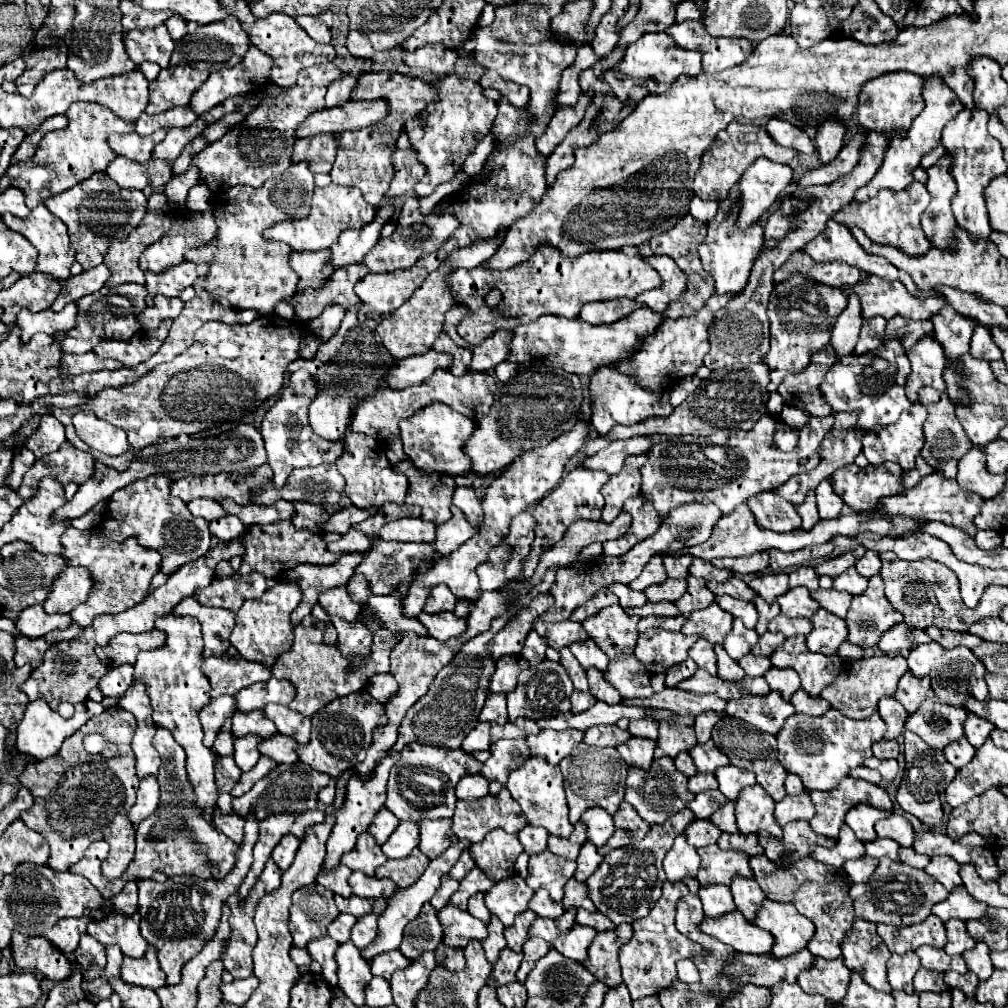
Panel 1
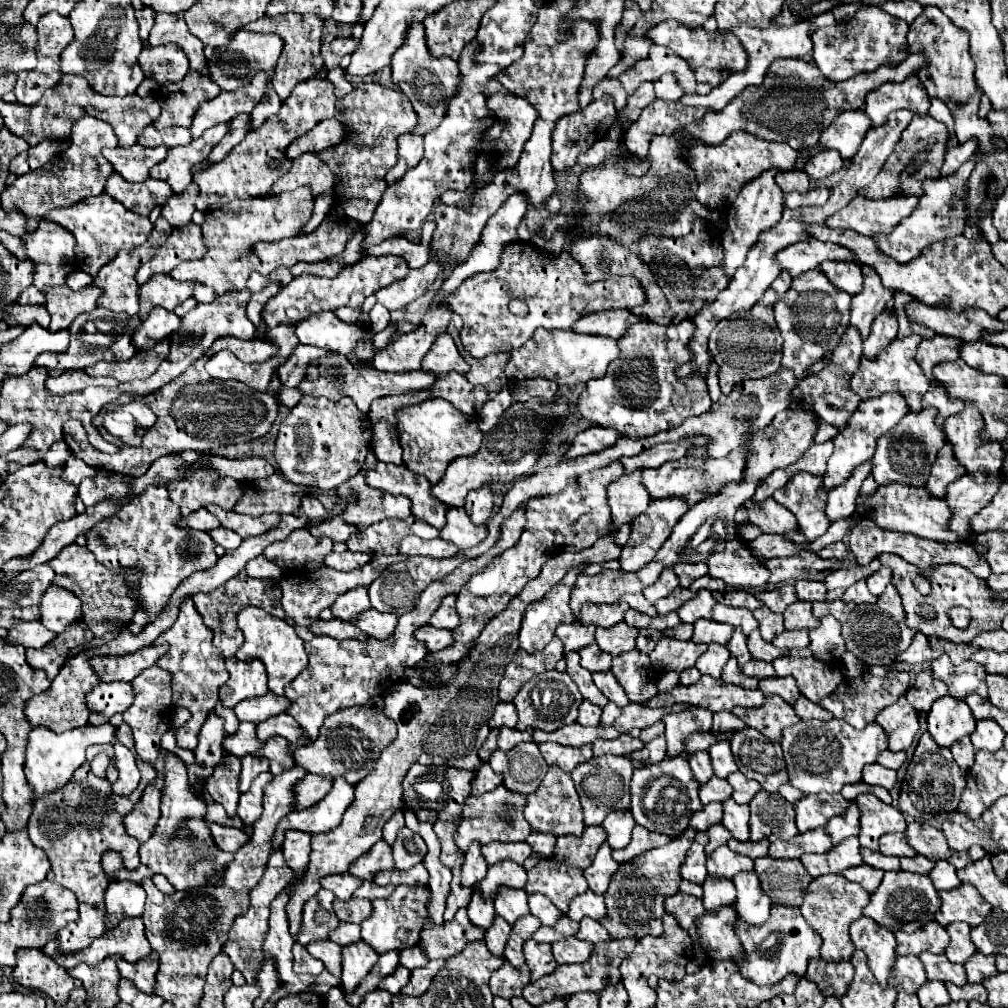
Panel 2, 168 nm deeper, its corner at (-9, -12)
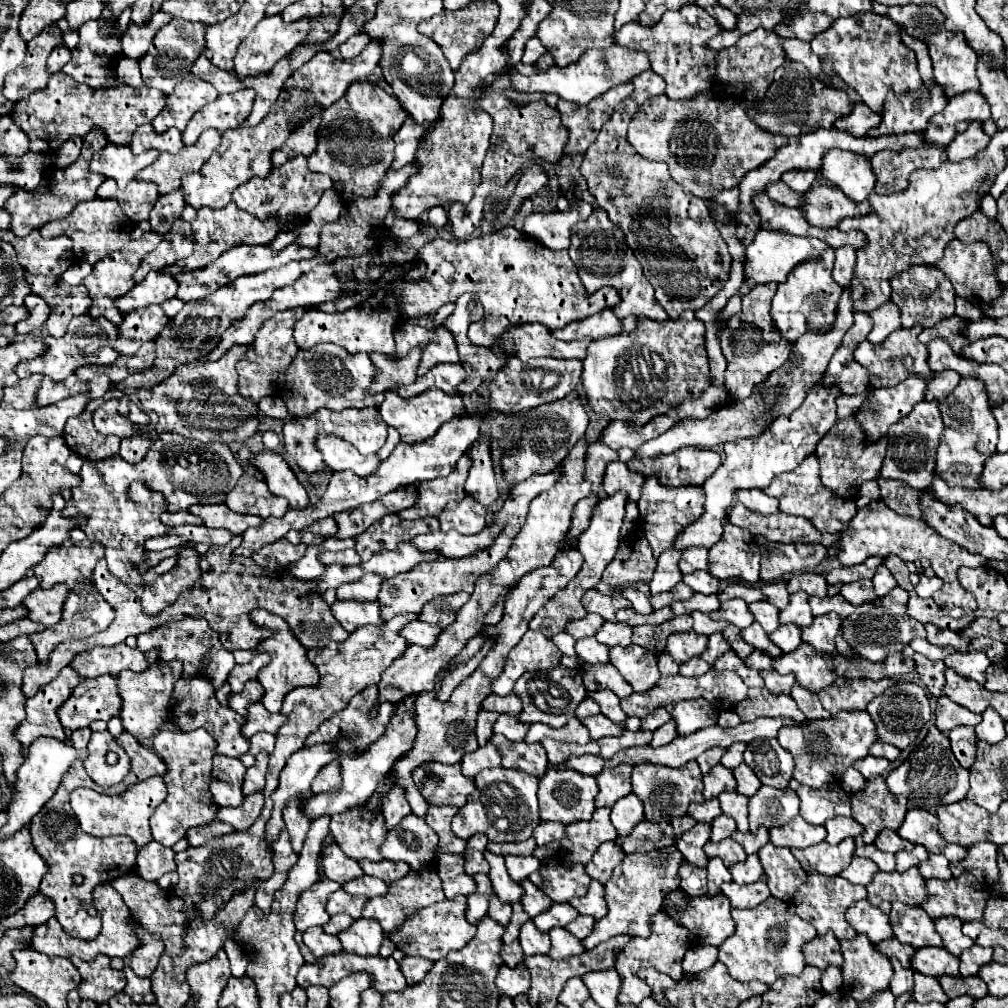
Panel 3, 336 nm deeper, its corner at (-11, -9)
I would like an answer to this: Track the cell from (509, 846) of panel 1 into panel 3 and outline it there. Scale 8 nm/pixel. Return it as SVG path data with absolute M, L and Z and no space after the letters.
M535 839L519 841L519 843L489 843L487 849L497 855L531 855L535 849Z

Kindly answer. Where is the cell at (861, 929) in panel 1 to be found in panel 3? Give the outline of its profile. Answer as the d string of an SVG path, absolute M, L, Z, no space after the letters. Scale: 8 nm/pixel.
M867 899L853 903L847 909L845 917L853 925L853 929L859 933L865 933L871 943L879 943L893 937L893 931L889 925L889 913L881 907L871 905Z

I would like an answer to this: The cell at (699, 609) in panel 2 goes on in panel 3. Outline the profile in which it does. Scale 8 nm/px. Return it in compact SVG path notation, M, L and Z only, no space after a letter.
M695 593L691 599L687 601L675 601L671 603L671 609L675 615L683 615L683 613L693 613L693 611L701 611L701 613L711 613L715 609L719 609L719 599L717 595L699 595Z

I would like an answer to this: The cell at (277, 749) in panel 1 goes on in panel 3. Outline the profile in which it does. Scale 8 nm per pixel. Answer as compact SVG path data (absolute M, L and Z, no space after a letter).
M257 733L249 739L249 753L251 755L257 755L259 751L271 753L273 747L275 747L275 735L271 735L271 733Z

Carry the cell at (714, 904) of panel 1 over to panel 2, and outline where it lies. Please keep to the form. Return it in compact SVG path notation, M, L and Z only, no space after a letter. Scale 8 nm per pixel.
M705 880L703 884L703 906L707 912L715 912L721 906L733 906L735 902L735 888L731 880Z

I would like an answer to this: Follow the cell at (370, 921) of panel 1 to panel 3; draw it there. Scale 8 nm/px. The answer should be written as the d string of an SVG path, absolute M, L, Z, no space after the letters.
M423 867L419 871L411 871L407 873L407 877L399 879L399 881L393 881L389 883L389 889L385 895L381 897L371 897L367 901L366 905L362 910L362 916L367 919L377 919L383 927L385 933L391 933L393 929L397 929L409 913L415 913L417 909L423 909L431 903L437 903L437 901L443 901L445 895L443 895L443 887L441 887L441 881L435 873L433 867Z

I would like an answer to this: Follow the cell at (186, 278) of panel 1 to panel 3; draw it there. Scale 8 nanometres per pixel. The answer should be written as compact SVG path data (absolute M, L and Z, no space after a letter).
M151 271L141 283L137 283L131 291L119 297L115 305L125 313L139 305L161 305L171 297L175 297L175 279L167 273Z

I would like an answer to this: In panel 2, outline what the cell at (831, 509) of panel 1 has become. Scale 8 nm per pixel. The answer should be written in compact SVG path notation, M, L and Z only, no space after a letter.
M865 462L861 464L861 468L857 468L857 472L853 472L853 476L849 476L849 480L845 480L845 484L841 484L841 488L833 488L833 492L829 492L825 514L831 522L851 518L855 514L855 500L859 496L861 482L869 474L871 474L871 462Z

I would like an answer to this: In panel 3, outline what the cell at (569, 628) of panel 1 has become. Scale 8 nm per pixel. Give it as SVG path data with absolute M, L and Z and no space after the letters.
M587 615L587 617L579 619L579 621L571 621L565 631L567 631L569 635L573 635L573 639L593 637L593 635L601 629L603 623L605 623L603 617L599 617L599 615Z

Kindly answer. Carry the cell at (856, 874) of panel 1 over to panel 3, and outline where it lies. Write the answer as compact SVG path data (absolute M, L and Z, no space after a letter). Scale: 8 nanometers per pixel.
M853 857L851 859L851 865L847 869L843 869L839 875L849 879L851 883L857 883L857 885L869 885L871 883L871 877L877 873L877 865L871 861L871 859L859 859L859 857Z

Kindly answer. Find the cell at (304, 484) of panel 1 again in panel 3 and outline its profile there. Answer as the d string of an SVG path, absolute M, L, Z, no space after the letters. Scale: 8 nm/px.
M243 475L235 489L227 495L225 505L235 513L249 513L259 515L263 519L267 517L283 517L289 503L283 497L275 497L269 493L267 483L261 479L255 479L253 475Z

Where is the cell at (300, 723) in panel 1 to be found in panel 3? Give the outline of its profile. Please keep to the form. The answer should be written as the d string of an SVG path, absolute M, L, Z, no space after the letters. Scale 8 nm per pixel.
M251 703L247 707L247 717L245 717L245 725L243 725L243 737L253 737L259 731L267 731L267 733L277 733L279 727L285 723L287 719L281 717L281 713L269 713L261 703Z

